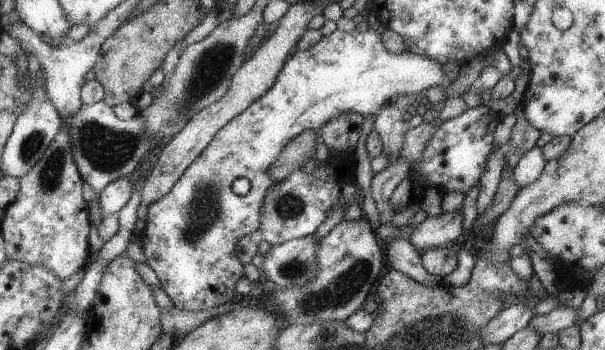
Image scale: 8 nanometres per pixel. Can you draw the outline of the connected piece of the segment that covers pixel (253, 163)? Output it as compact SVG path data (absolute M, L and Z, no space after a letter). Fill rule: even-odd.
M367 28L365 32L353 30L347 33L336 29L329 36L322 36L307 50L294 50L285 60L271 88L219 128L197 158L183 170L171 190L148 207L140 247L146 259L145 264L157 275L161 289L174 308L185 312L211 310L233 298L234 284L243 277L243 266L235 258L233 248L239 238L250 236L258 230L259 208L265 190L274 184L267 174L267 168L275 162L288 140L307 130L319 132L325 122L341 112L355 112L363 117L371 114L375 118L381 104L399 94L420 96L426 88L437 86L442 80L443 70L435 60L415 56L408 51L389 54L382 46L380 33L373 28ZM240 177L250 183L249 192L243 196L231 192L231 183Z

